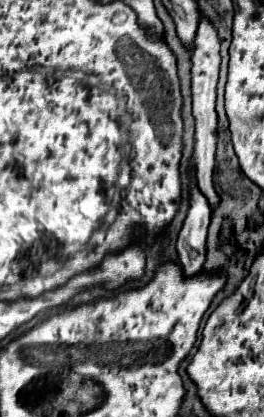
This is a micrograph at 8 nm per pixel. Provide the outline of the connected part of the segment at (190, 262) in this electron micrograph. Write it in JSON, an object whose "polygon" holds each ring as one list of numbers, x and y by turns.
{"polygon":[[192,179,190,187,190,211,184,221,184,227,178,235,178,255,182,263,182,271,186,277,194,277,202,271,206,261,206,235,210,225,210,205,206,197,198,193,196,179]]}

